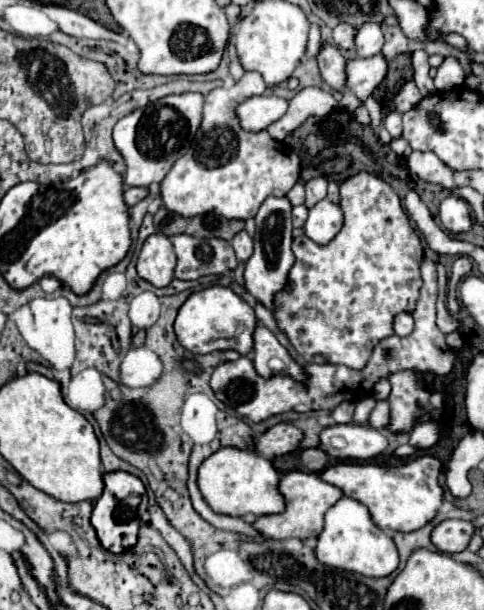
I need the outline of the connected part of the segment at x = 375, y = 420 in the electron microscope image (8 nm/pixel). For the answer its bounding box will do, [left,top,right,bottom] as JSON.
[368,400,390,430]

